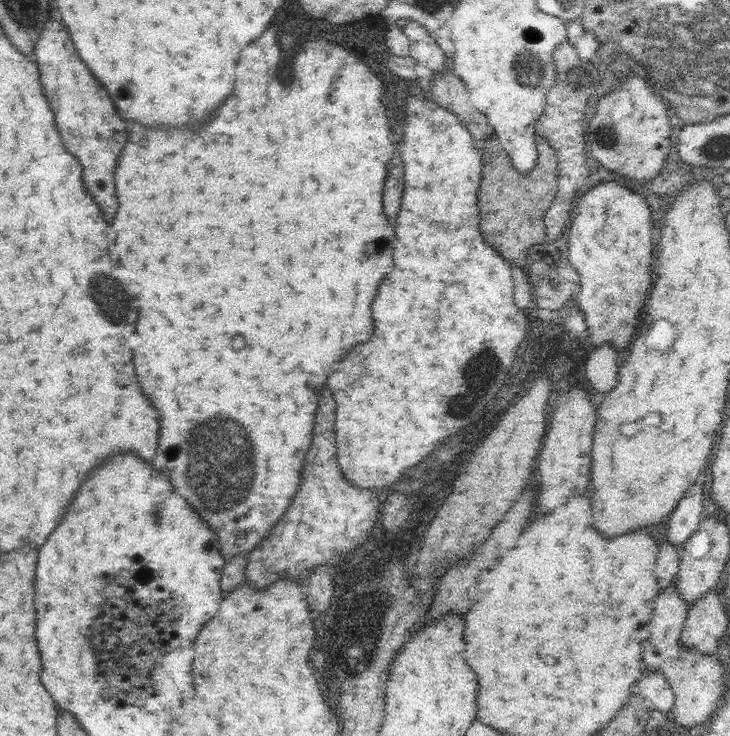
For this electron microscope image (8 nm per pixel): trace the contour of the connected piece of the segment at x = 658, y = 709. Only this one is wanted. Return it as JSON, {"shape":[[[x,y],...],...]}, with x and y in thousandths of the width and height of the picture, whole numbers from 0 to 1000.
{"shape":[[[884,909],[881,920],[870,927],[867,935],[885,950],[900,976],[901,970],[919,970],[926,954],[925,943],[907,912]]]}

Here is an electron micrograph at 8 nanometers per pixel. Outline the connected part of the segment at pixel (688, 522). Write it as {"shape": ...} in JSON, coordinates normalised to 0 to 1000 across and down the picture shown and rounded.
{"shape":[[[955,654],[944,668],[930,679],[926,693],[921,696],[921,701],[915,707],[914,734],[927,745],[930,755],[937,736],[956,717],[964,700],[962,697],[962,690],[964,690],[962,674],[964,674],[962,658]]]}

